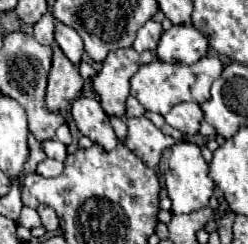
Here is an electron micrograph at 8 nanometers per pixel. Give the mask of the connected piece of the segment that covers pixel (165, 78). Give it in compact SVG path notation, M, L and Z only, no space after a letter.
M205 56L191 66L179 62L167 64L155 58L153 62L139 66L139 70L131 76L131 96L135 96L145 106L145 110L165 116L179 102L197 102L197 104L207 102L211 98L209 88L221 76L221 72L223 64L217 56Z

